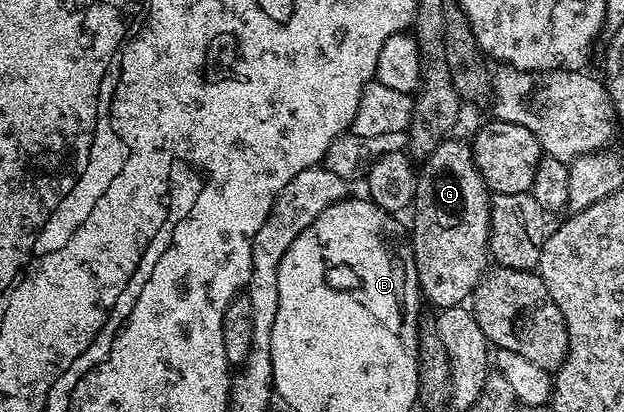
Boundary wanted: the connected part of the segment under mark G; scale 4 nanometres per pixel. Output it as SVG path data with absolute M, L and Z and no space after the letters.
M454 138L443 139L431 155L421 160L412 204L412 246L418 290L423 300L434 309L463 306L490 263L492 195L475 165L471 144Z

